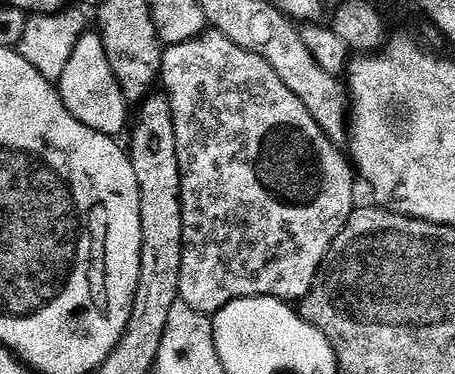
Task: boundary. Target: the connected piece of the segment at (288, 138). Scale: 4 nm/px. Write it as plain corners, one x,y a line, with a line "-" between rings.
216,30
206,31
204,34
196,36
193,40
188,40
182,44
170,44
162,51
161,54
161,74
160,83
165,83
163,88
164,95
169,97
171,102
171,110
173,111
173,121
175,122
175,142
177,143
177,153
179,154
179,170
181,171
181,205
183,206
183,254
181,255
181,277
179,278
179,297
180,303
191,306
191,310
203,312
206,314
216,314
220,308
227,306
231,302
235,302
239,298
251,298
252,296
275,296
278,300
286,302
297,302
302,299
310,291
311,285
318,279
319,273
322,271
323,265
326,263
330,248
333,247
333,240
340,234
341,229
350,214
355,210
353,204
353,176
355,180
355,172
351,167
350,161
347,159
346,153
341,152
336,143
325,135
325,131
315,122
315,118
311,118
311,114
307,110
307,106
303,106
303,102
295,95
291,94
291,90
287,88
283,82
283,78
279,78
279,74
275,74
275,70
263,58
259,58
259,54
243,50
239,46
235,46
235,42
223,35
222,32

